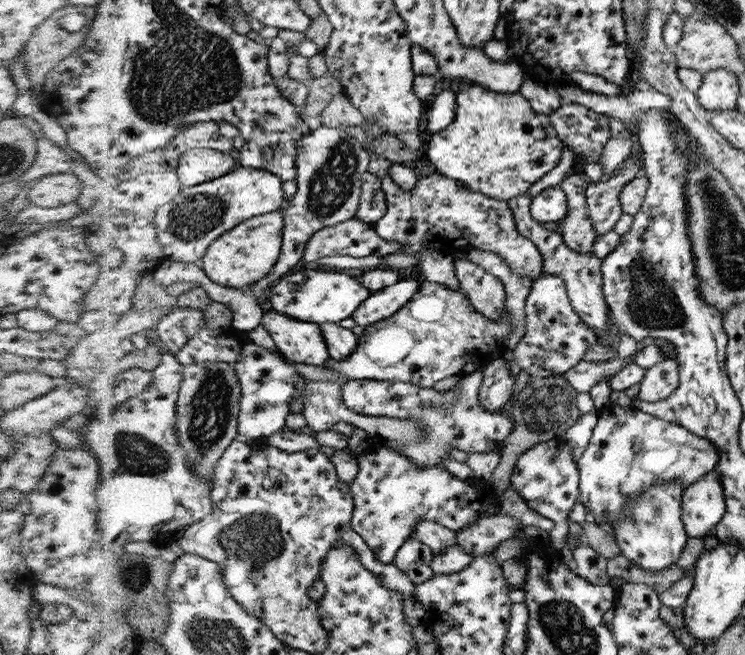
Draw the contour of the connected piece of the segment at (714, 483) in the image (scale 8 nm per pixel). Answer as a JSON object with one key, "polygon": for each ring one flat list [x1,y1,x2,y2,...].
{"polygon":[[711,471,685,488,681,503,685,530,690,537,700,539,710,535,710,529,716,529,724,520,728,508,721,476]]}

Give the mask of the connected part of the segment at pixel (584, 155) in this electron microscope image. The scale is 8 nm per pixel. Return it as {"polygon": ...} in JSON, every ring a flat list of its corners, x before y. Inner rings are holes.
{"polygon":[[564,103,549,115,558,138,572,147,578,166,595,161,602,166,604,146,610,138,607,118,580,104]]}

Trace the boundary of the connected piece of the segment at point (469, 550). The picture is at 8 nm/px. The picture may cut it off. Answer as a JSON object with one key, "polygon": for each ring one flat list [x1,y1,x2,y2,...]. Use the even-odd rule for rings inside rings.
{"polygon":[[498,512,456,531,457,545,464,548,464,552,474,559,476,556,491,554,500,542,515,536,515,531,520,527,518,520]]}

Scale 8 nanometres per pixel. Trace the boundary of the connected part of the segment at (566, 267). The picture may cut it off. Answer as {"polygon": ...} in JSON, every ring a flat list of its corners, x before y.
{"polygon":[[520,195,508,200,509,208,513,211,514,219,517,222,517,230,521,232,526,238,532,239,536,243,538,251,540,252,542,259,544,259,544,274,554,274,558,278,562,278,566,282,566,287,569,290,569,298,572,300,573,308,585,320,586,325,594,326,594,328,602,328,605,330,616,328,614,324,614,316,610,314,610,305,606,303,604,297,604,275,601,273,602,259,598,259,593,252,581,252,574,251,565,242,565,239,561,235,560,231,555,230,550,225,545,225,538,222,532,215,532,202,533,198,528,195]]}

